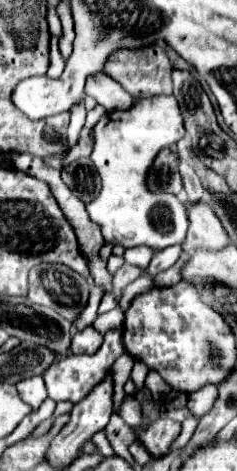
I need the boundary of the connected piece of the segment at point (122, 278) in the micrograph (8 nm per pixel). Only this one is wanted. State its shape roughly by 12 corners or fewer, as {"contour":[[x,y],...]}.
{"contour":[[123,263],[113,277],[119,293],[139,277],[139,267]]}

